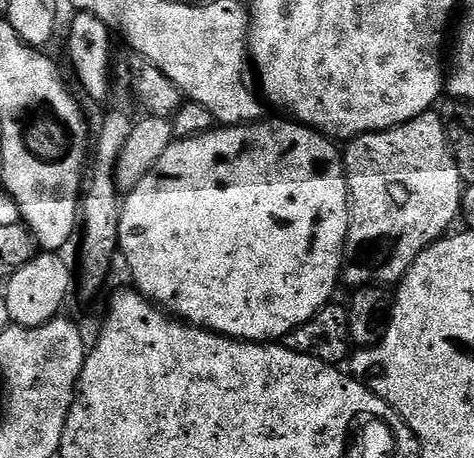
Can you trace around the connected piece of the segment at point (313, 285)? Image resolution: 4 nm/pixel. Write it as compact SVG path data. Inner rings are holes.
M265 120L263 123L216 127L211 133L173 140L162 159L154 163L146 179L142 179L142 183L138 183L138 187L134 187L134 191L123 198L120 206L119 252L122 261L128 264L132 272L131 284L153 305L167 311L173 318L197 325L200 329L209 329L211 333L221 333L223 337L232 337L236 341L276 343L333 300L332 292L336 284L339 286L342 281L342 270L346 264L344 244L348 242L350 202L344 158L335 140L295 120L284 120L288 121Z

